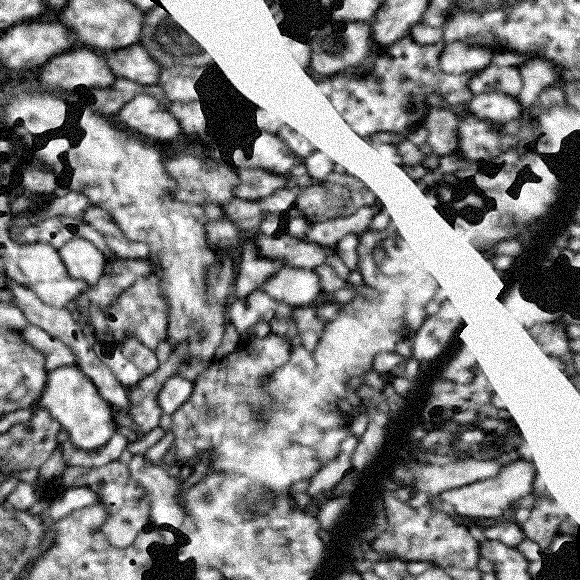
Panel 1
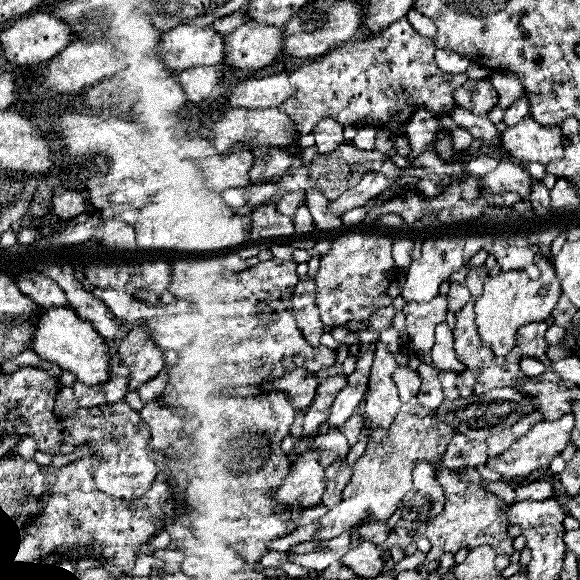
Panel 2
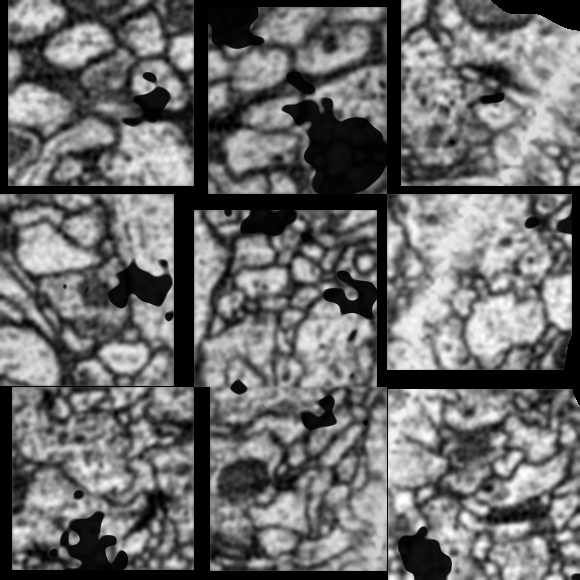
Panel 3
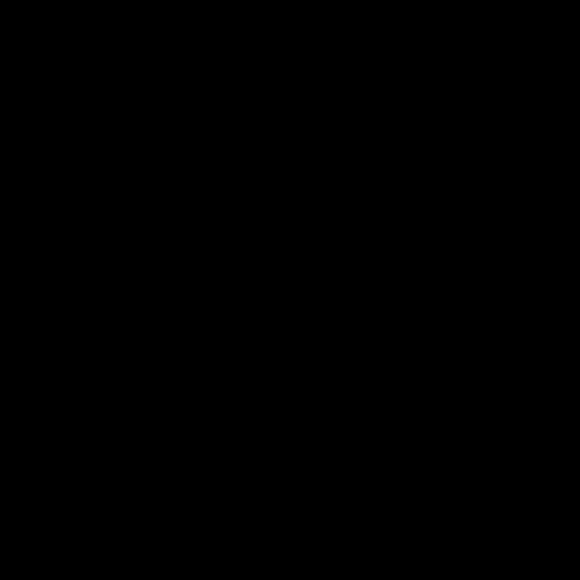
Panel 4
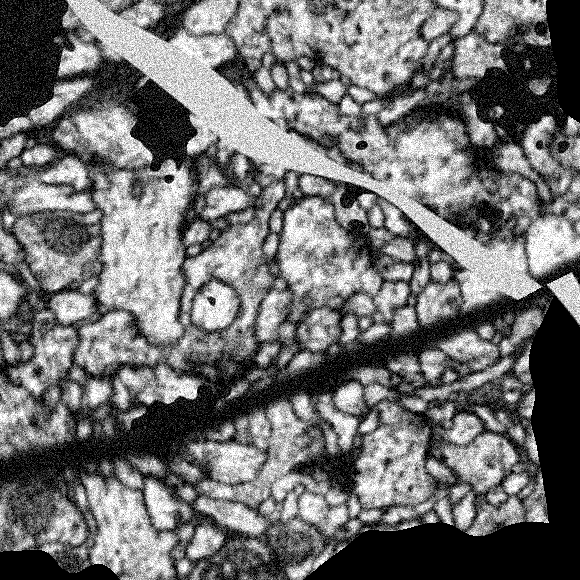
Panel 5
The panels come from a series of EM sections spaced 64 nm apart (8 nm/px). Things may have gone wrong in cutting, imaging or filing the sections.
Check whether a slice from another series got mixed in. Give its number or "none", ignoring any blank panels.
none

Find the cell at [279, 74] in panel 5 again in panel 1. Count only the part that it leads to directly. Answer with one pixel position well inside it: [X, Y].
[320, 165]

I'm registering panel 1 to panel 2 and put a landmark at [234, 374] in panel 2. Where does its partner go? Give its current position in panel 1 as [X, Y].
[230, 458]

